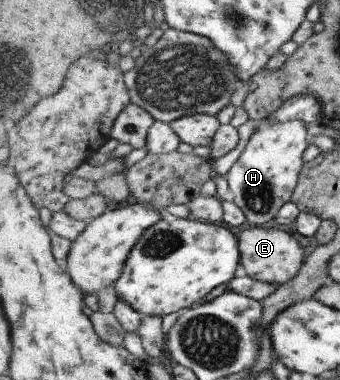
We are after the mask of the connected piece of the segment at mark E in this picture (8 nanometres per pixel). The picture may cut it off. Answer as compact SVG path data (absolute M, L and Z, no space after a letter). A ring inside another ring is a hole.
M260 226L245 229L237 234L239 239L239 250L242 253L242 266L246 274L267 282L267 284L283 284L293 280L305 264L305 257L301 244L285 230Z

